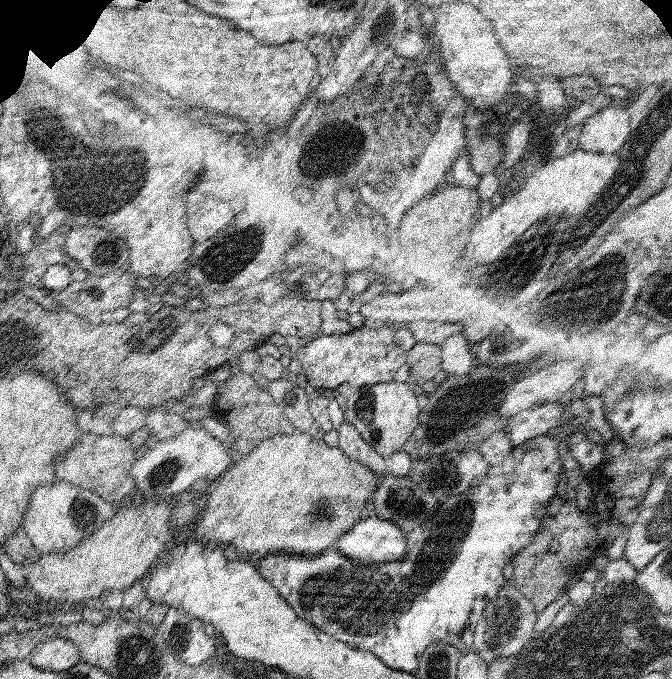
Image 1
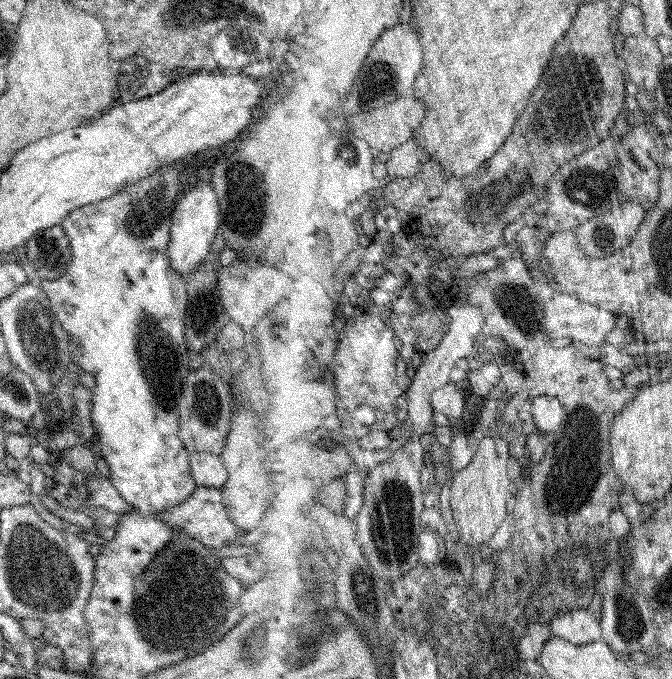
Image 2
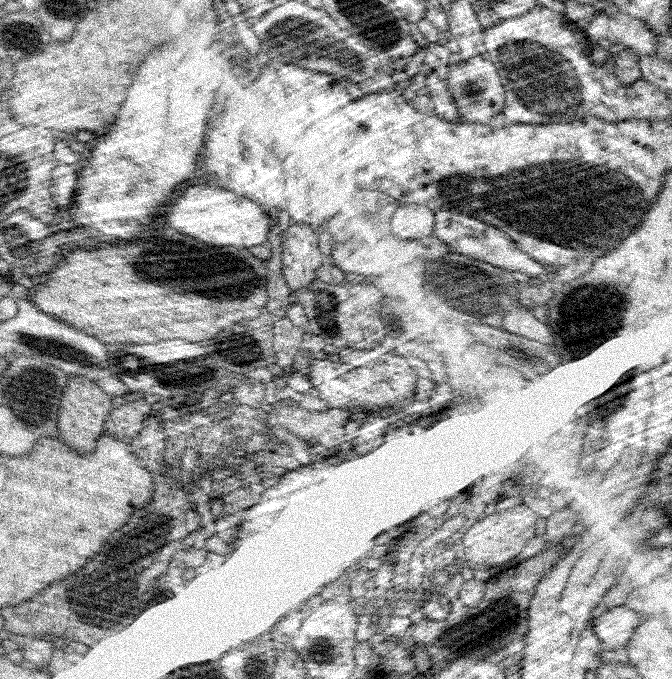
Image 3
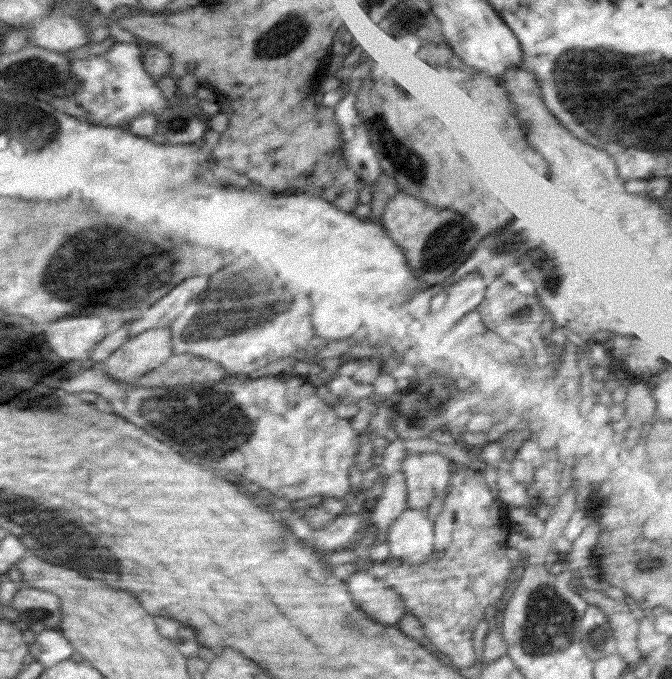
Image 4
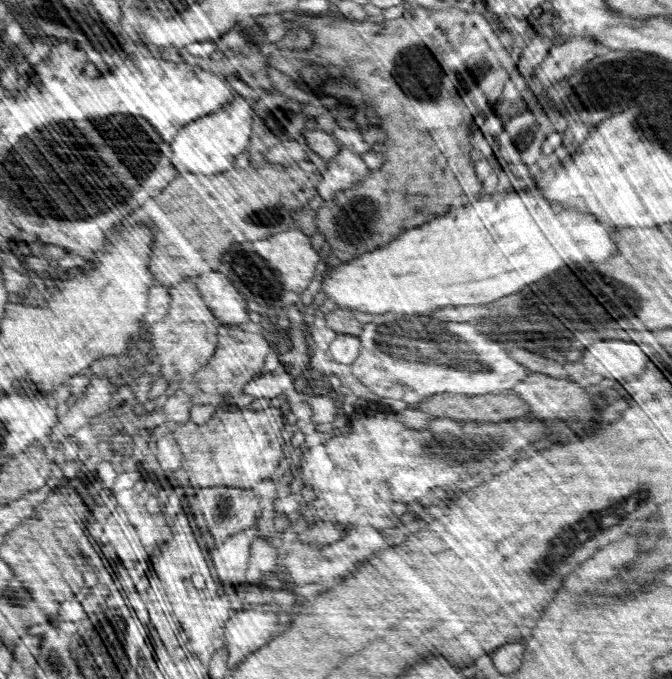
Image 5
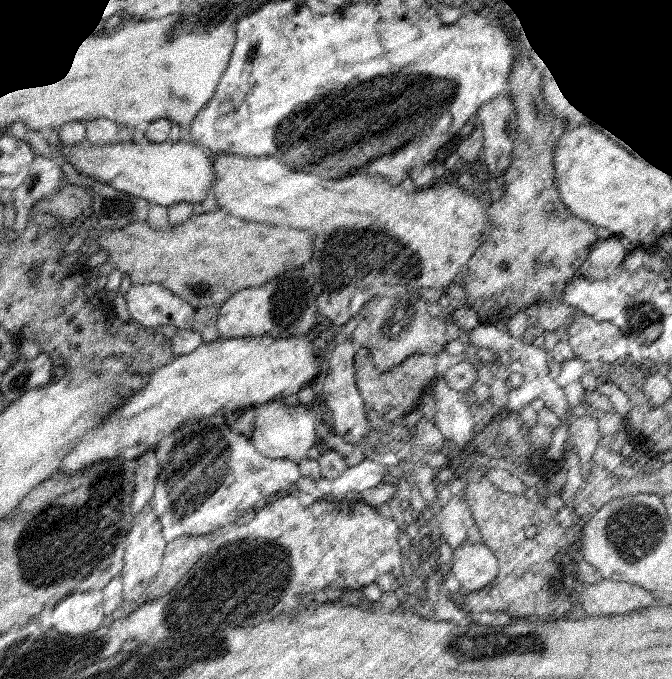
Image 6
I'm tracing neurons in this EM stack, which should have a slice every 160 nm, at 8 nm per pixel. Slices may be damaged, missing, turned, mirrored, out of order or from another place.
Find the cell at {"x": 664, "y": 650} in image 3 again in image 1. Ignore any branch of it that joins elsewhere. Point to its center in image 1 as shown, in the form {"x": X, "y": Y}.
{"x": 479, "y": 71}

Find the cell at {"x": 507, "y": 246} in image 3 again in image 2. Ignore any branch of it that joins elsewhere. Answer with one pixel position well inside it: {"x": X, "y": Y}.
{"x": 201, "y": 518}

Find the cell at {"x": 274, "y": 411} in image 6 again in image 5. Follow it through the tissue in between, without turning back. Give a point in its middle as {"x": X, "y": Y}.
{"x": 345, "y": 349}

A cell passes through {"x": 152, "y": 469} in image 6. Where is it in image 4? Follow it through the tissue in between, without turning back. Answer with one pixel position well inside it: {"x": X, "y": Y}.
{"x": 164, "y": 312}

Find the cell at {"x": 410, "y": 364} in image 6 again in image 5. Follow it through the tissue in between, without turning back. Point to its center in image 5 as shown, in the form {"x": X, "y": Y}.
{"x": 241, "y": 356}

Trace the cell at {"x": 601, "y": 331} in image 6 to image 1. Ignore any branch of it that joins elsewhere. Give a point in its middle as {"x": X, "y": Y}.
{"x": 100, "y": 463}

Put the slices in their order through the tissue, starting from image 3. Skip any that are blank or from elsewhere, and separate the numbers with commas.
3, 2, 1, 5, 4, 6

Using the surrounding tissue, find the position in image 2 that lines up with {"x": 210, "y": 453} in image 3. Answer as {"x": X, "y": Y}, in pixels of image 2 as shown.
{"x": 422, "y": 248}

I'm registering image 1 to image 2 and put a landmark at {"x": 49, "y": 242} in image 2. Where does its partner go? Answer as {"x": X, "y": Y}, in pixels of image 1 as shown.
{"x": 428, "y": 665}

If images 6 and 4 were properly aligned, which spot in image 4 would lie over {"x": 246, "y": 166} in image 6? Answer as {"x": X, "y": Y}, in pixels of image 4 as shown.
{"x": 529, "y": 61}

